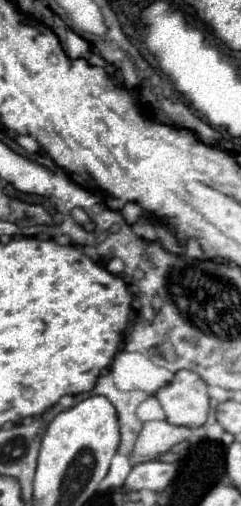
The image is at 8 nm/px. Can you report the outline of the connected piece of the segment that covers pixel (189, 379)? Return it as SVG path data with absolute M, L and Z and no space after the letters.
M180 370L174 380L156 392L158 402L166 412L166 420L176 426L198 428L206 422L210 410L206 382L190 370Z

